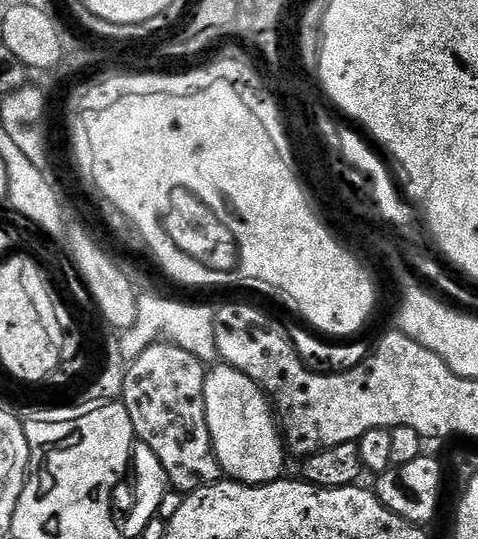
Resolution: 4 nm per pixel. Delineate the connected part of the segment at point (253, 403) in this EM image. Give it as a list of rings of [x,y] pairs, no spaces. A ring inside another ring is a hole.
[[[216,364],[205,383],[205,415],[219,468],[230,480],[243,485],[268,485],[283,473],[285,442],[266,393],[232,365]]]

